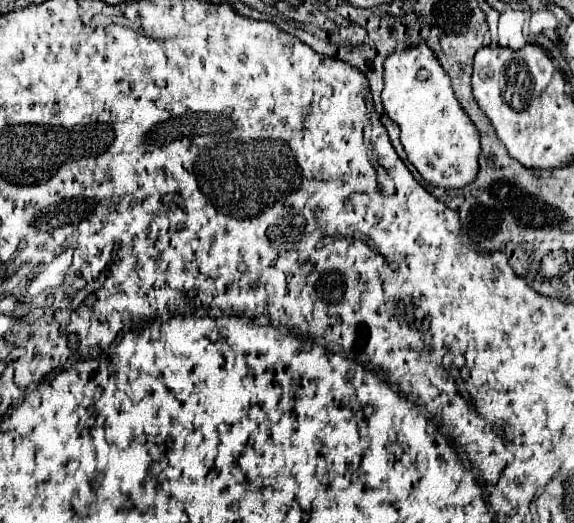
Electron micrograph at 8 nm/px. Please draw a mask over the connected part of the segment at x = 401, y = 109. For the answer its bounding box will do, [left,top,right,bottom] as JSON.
[382,42,480,188]

